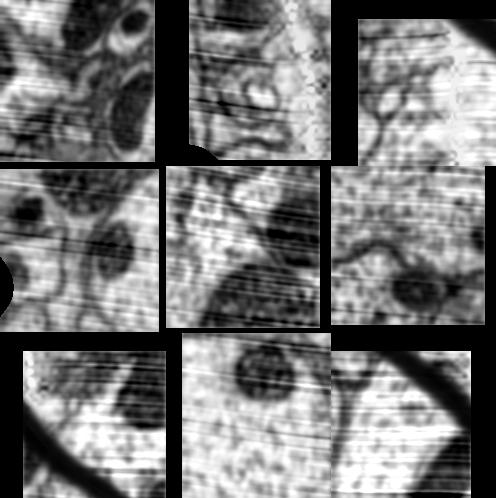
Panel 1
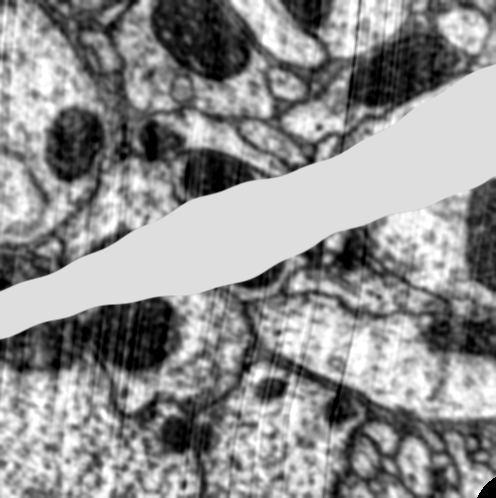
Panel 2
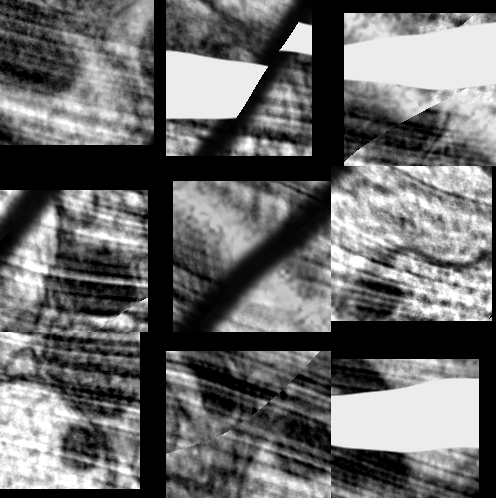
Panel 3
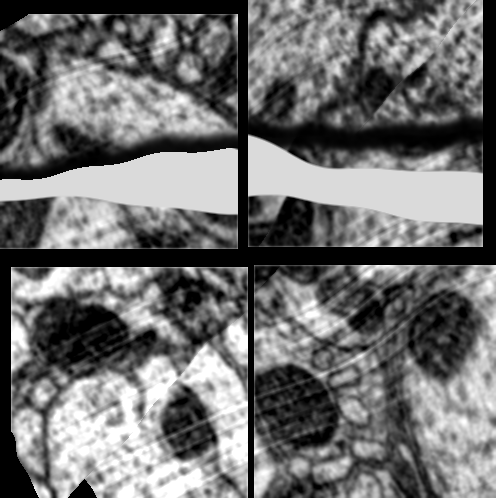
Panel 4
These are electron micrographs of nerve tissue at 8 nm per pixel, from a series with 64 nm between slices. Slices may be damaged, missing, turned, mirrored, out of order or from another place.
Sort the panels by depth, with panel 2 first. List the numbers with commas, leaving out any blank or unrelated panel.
2, 4, 3, 1

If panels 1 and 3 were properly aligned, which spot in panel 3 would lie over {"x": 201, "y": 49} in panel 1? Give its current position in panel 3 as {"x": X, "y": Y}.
{"x": 209, "y": 467}

